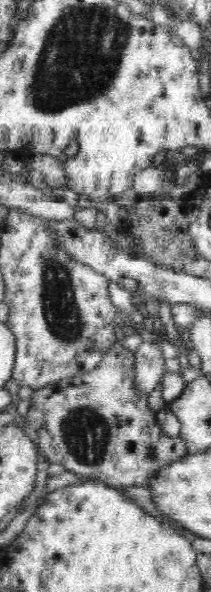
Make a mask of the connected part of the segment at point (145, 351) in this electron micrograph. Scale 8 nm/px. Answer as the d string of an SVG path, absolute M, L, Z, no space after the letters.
M144 342L134 354L134 387L148 397L166 373L161 346Z

